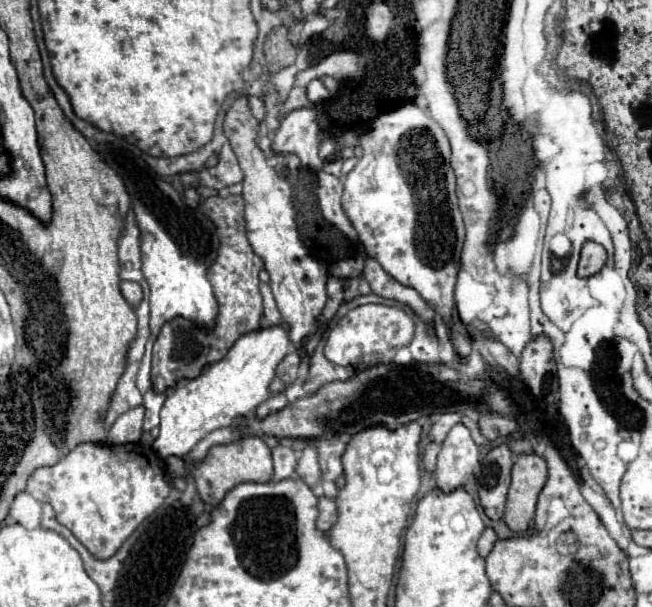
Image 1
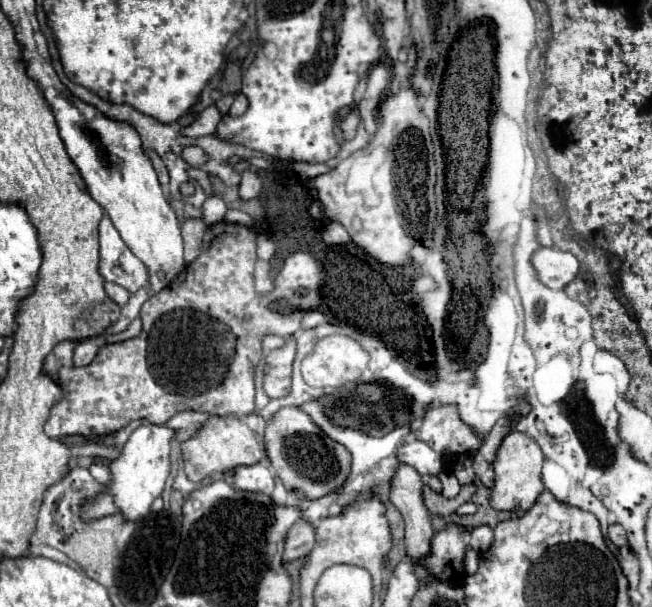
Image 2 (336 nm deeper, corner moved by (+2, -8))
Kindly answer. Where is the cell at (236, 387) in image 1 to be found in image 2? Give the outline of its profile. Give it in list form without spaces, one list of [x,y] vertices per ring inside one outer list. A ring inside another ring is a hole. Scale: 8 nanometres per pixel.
[[[143,424],[139,426],[133,436],[125,442],[121,454],[111,460],[109,464],[109,474],[111,480],[103,486],[103,492],[111,494],[115,500],[117,510],[121,512],[125,522],[131,520],[141,520],[143,516],[149,514],[151,504],[157,496],[161,496],[165,480],[169,476],[171,464],[169,464],[169,442],[173,438],[173,430],[167,426],[155,426],[155,424]]]

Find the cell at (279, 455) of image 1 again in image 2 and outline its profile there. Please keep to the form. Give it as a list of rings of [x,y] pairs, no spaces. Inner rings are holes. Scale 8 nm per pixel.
[[[253,464],[253,466],[237,466],[233,470],[233,474],[227,476],[227,480],[231,482],[231,486],[235,490],[243,490],[243,492],[261,492],[261,494],[271,494],[275,480],[269,472],[269,468],[261,466],[261,464]]]

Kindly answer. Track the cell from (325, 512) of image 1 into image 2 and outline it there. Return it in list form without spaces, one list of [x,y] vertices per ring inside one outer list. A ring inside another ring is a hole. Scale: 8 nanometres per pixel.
[[[297,520],[285,538],[285,552],[283,552],[283,560],[291,562],[297,558],[303,558],[311,552],[311,548],[315,546],[315,530],[311,524],[307,524],[305,520]]]

